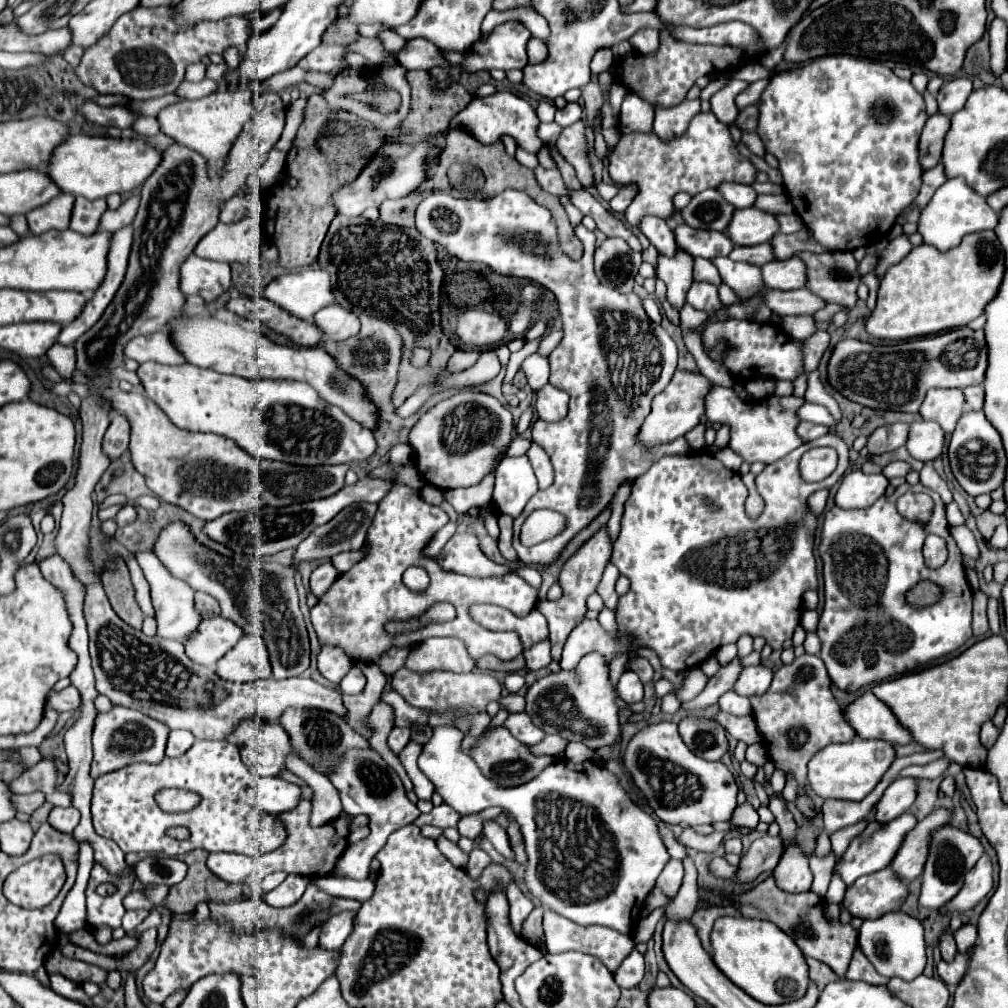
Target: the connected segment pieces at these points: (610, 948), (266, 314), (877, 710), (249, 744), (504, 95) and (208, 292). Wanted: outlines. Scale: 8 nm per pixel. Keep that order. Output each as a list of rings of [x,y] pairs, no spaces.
[[[546,910],[544,912],[544,942],[550,954],[558,954],[558,952],[566,952],[566,950],[578,950],[578,952],[586,952],[592,956],[598,956],[598,960],[602,960],[602,964],[606,964],[606,968],[610,968],[610,972],[614,974],[618,970],[618,966],[624,962],[626,954],[632,952],[634,940],[628,934],[620,934],[614,932],[610,928],[602,928],[602,926],[578,926],[570,920],[566,920],[564,916],[558,916],[556,912]]]
[[[240,296],[234,300],[228,300],[226,310],[242,316],[242,318],[250,318],[264,324],[266,328],[290,338],[294,344],[298,346],[316,346],[320,340],[320,330],[314,324],[302,322],[298,318],[294,318],[292,314],[284,312],[282,308],[274,306],[272,302],[264,300],[264,298],[248,298],[248,296]]]
[[[864,692],[844,708],[844,716],[860,738],[880,738],[892,744],[908,744],[912,738],[904,726],[898,724],[890,708],[876,700],[872,692]]]
[[[260,718],[240,724],[228,736],[228,742],[240,748],[244,764],[256,776],[278,776],[284,768],[284,756],[292,752],[290,738],[284,728]]]
[[[498,90],[486,98],[474,98],[458,116],[454,116],[454,120],[450,122],[450,128],[454,126],[466,128],[482,144],[494,144],[502,136],[512,136],[514,142],[526,152],[536,154],[540,152],[540,148],[544,148],[544,142],[538,138],[540,120],[536,116],[536,110],[524,98],[506,90]]]
[[[190,254],[180,268],[180,288],[186,296],[198,294],[210,302],[230,288],[230,266]]]

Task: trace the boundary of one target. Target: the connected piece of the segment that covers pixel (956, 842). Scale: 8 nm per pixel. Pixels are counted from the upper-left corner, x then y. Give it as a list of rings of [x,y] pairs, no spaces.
[[[946,824],[946,826],[936,828],[936,832],[930,836],[928,850],[930,850],[930,854],[928,854],[928,860],[924,864],[918,904],[924,908],[930,908],[930,910],[938,910],[946,902],[950,902],[954,894],[958,894],[958,890],[962,888],[966,872],[970,872],[974,868],[974,864],[984,854],[984,848],[982,848],[980,840],[974,838],[970,832],[964,832],[964,830],[958,830],[950,824]]]

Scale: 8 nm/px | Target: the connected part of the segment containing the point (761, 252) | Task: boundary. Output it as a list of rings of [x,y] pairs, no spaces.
[[[758,244],[758,246],[750,246],[750,248],[734,248],[734,252],[730,252],[728,256],[730,260],[736,260],[736,262],[748,262],[748,264],[756,264],[756,266],[764,266],[766,262],[774,260],[772,256],[772,248],[770,244]]]

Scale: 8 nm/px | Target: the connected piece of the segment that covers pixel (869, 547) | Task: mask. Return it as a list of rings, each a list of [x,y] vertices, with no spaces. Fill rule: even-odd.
[[[902,484],[896,488],[892,496],[882,496],[866,510],[842,510],[834,506],[824,516],[822,536],[818,554],[824,562],[824,610],[820,614],[818,622],[818,636],[822,640],[822,652],[820,658],[826,664],[826,670],[832,678],[832,682],[842,690],[858,690],[860,686],[880,682],[884,678],[912,672],[918,666],[932,662],[940,656],[946,656],[954,650],[958,650],[970,636],[972,636],[972,588],[966,580],[966,568],[962,564],[962,552],[956,546],[956,540],[950,534],[950,526],[946,520],[944,502],[936,492],[930,488],[916,484]],[[904,492],[926,492],[934,500],[934,510],[928,522],[916,522],[908,520],[898,514],[896,510],[896,498]],[[928,534],[938,534],[948,542],[948,560],[944,566],[930,570],[924,564],[922,558],[922,544]],[[930,580],[940,588],[940,598],[930,606],[912,606],[906,600],[906,592],[912,590],[918,582]]]

